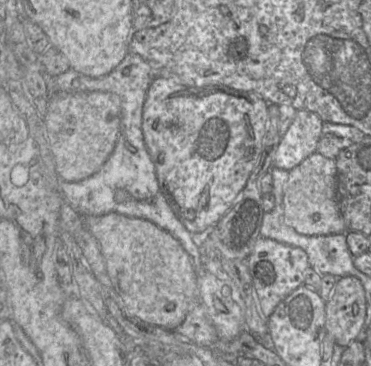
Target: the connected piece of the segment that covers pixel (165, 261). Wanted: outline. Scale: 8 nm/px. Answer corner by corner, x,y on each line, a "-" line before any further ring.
119,213
82,216
84,227
96,238
106,264
107,275
127,311
149,324
174,331
199,299
198,276
190,255
169,232
156,224

